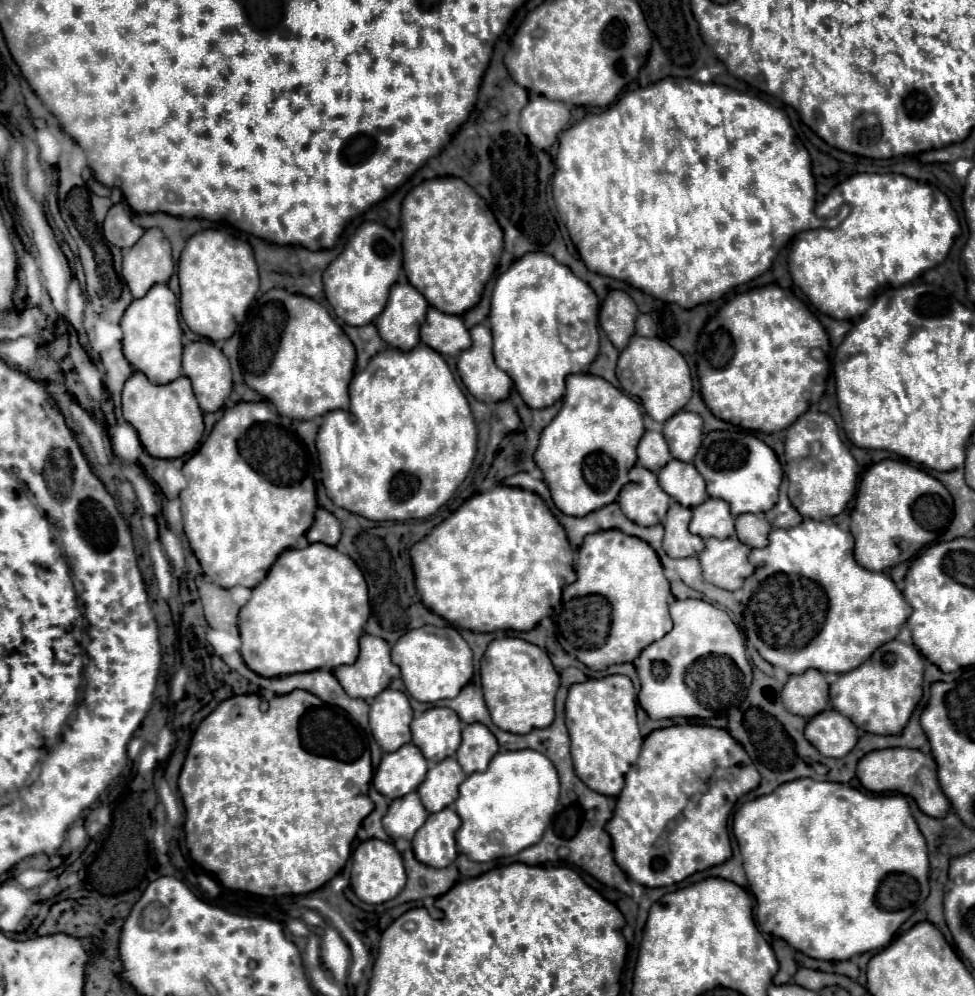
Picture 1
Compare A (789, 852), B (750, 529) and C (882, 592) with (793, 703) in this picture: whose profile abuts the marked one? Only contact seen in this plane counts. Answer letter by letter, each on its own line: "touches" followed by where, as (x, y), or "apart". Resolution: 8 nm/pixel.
A: apart
B: apart
C: touches (811, 668)

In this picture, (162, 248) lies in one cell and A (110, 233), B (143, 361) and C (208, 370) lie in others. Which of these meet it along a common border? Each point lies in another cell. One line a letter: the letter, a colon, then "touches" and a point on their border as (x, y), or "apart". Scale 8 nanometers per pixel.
A: touches (135, 242)
B: touches (149, 290)
C: apart

